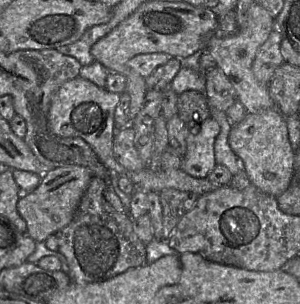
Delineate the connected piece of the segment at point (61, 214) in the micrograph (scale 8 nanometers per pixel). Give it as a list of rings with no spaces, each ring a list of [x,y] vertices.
[[[61,167],[44,174],[35,190],[22,193],[17,207],[27,224],[27,235],[36,242],[45,242],[51,234],[67,226],[74,218],[92,177],[92,173],[85,167]]]

